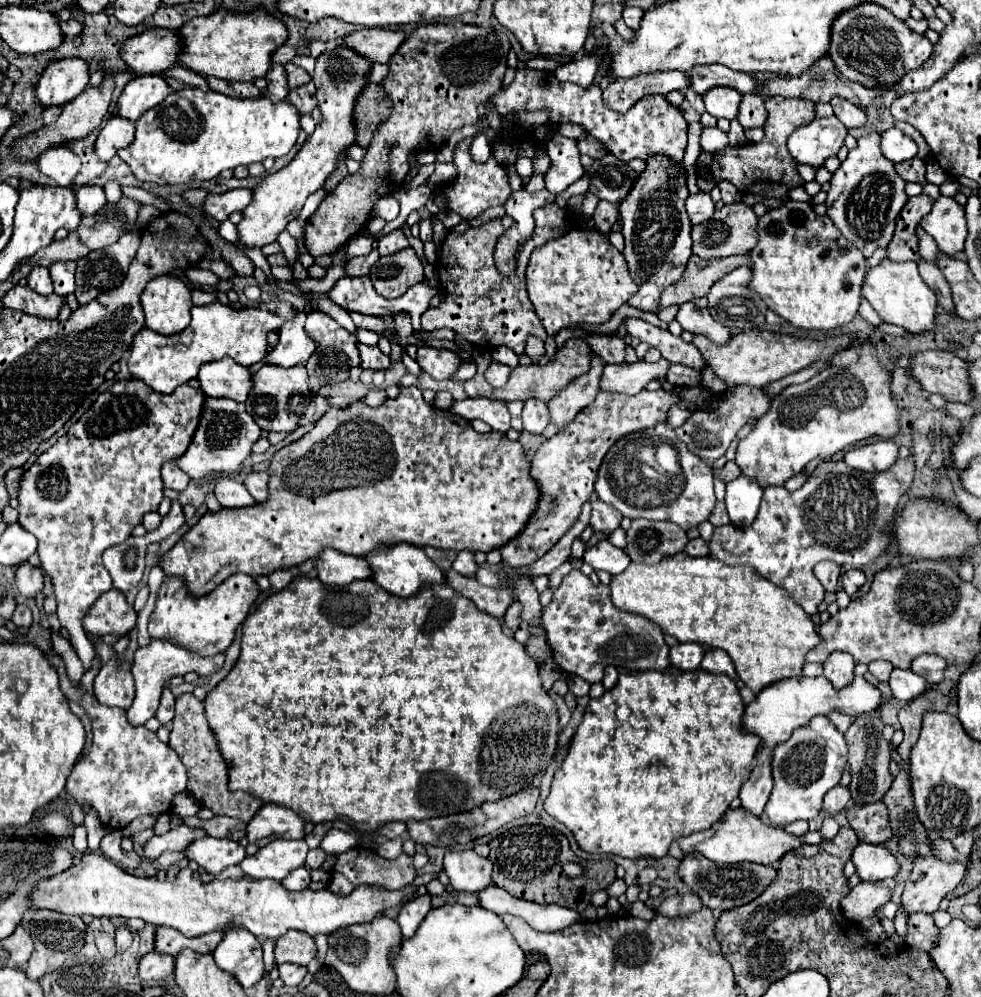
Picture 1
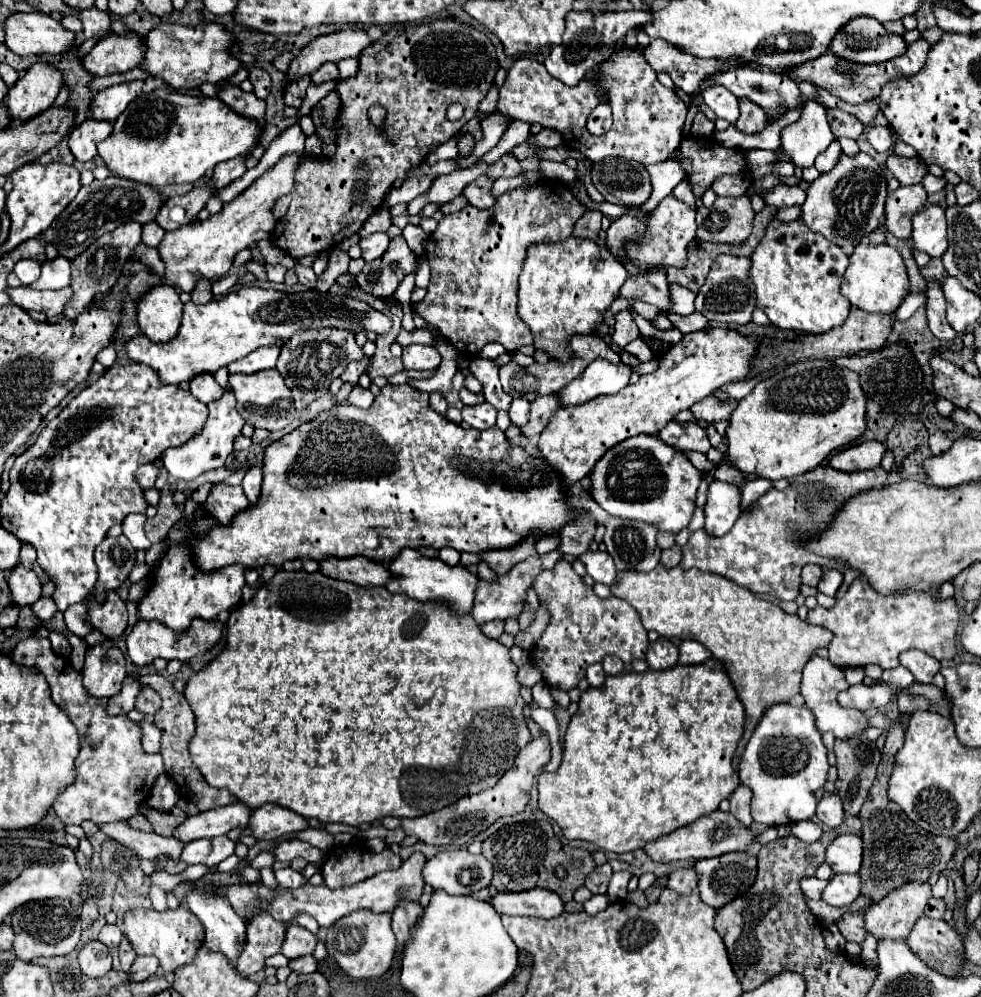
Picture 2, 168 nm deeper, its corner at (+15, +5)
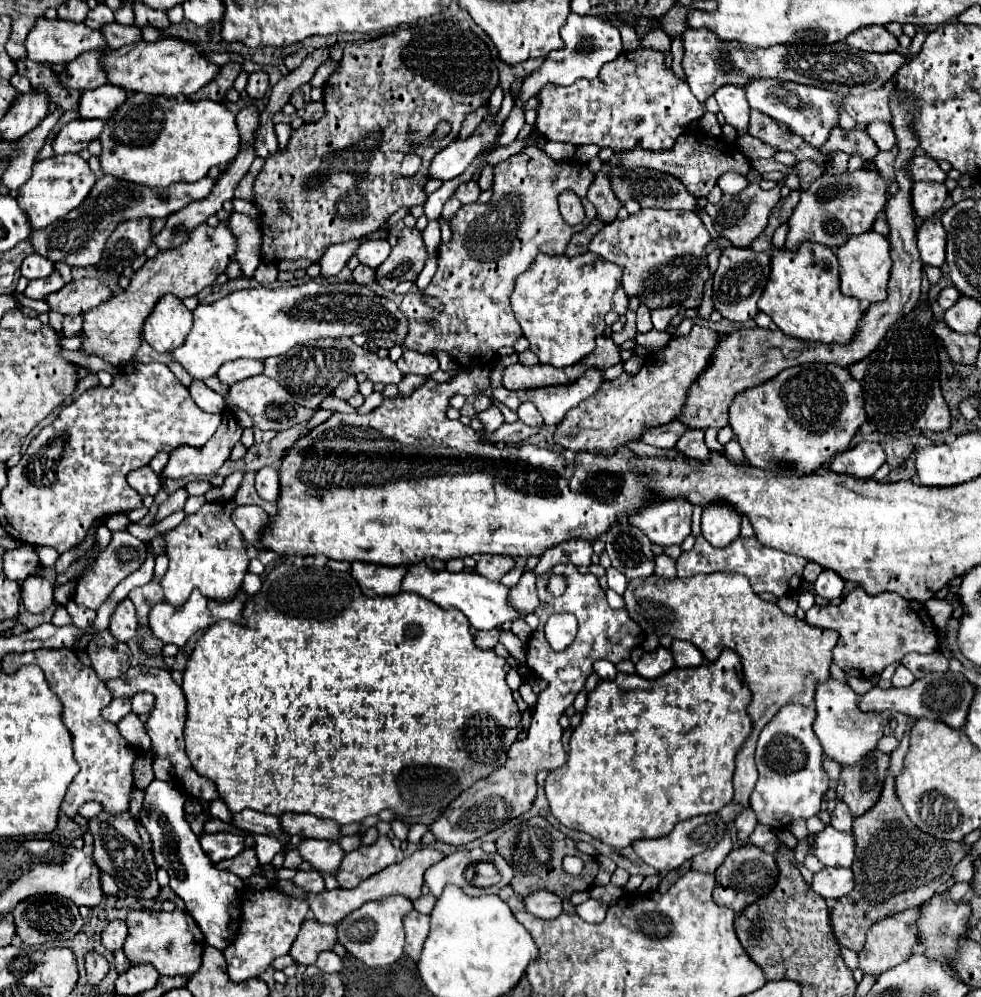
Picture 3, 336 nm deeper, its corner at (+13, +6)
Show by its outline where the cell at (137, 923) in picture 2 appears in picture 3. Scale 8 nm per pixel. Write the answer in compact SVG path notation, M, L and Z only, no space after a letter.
M182 908L174 912L150 912L150 910L130 910L126 916L128 936L124 942L124 954L132 964L152 964L162 976L192 976L200 964L206 948L206 940L194 918Z

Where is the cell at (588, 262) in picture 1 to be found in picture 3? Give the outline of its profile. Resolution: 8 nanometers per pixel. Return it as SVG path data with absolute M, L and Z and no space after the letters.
M586 252L580 256L548 256L538 254L534 264L516 278L514 292L510 296L512 310L522 326L524 336L530 342L530 350L540 358L542 364L550 364L556 368L572 366L574 362L580 362L584 356L588 356L594 350L594 340L600 336L606 328L604 316L608 312L624 314L628 310L628 298L622 290L622 268L614 266L612 262L606 262L604 258Z

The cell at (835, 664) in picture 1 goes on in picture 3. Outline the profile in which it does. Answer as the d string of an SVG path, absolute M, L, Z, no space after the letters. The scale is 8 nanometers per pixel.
M828 676L824 682L816 684L816 722L814 722L814 732L824 748L824 754L838 760L840 764L854 764L858 758L868 754L870 750L876 748L878 740L882 738L882 714L864 714L858 710L858 700L854 690L846 684L840 682L832 676Z

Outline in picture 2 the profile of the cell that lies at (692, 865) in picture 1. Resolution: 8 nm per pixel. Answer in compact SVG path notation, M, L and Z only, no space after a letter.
M726 853L722 857L700 859L694 867L698 873L700 897L714 909L744 895L758 873L756 857L748 853Z

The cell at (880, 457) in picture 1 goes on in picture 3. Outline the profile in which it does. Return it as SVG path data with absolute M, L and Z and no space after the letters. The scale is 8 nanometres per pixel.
M860 442L858 446L834 456L830 470L854 478L868 478L886 462L886 452L876 442Z

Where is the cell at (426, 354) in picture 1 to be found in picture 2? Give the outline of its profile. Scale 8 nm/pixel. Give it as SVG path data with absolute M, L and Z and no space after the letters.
M408 345L404 347L402 353L402 365L404 369L418 369L418 371L436 369L440 365L440 353L428 345Z

